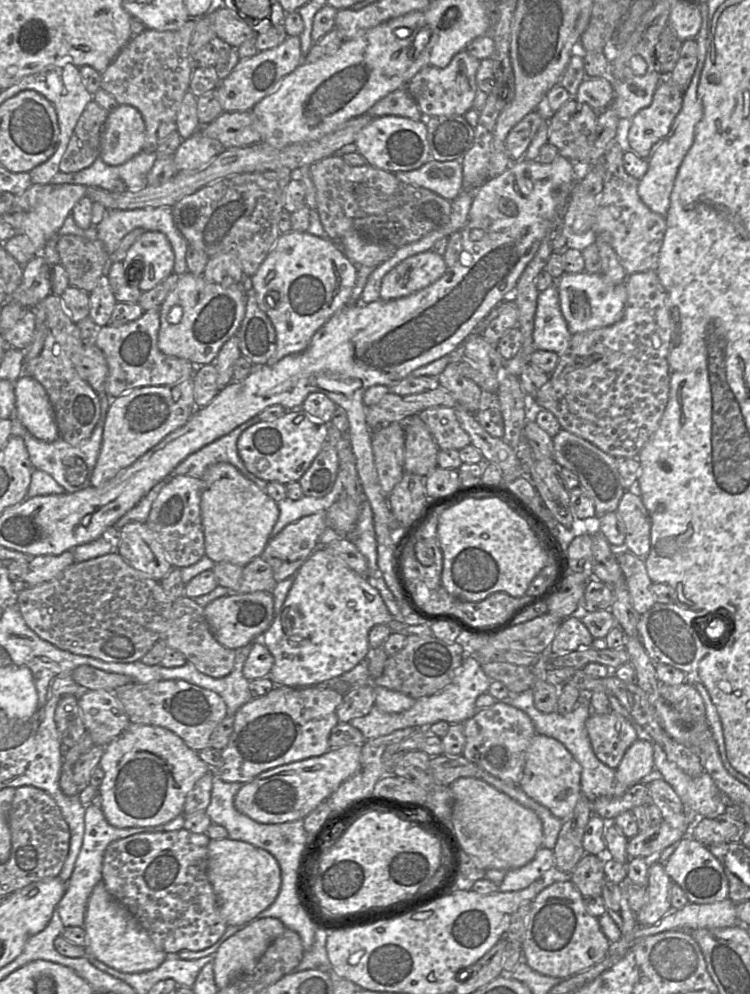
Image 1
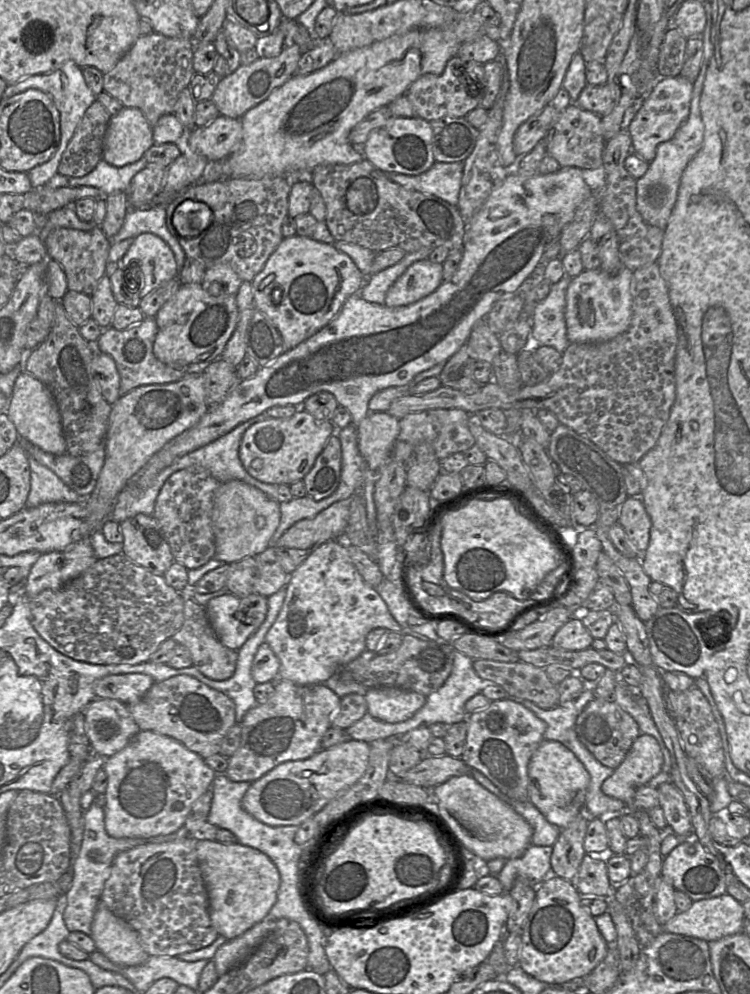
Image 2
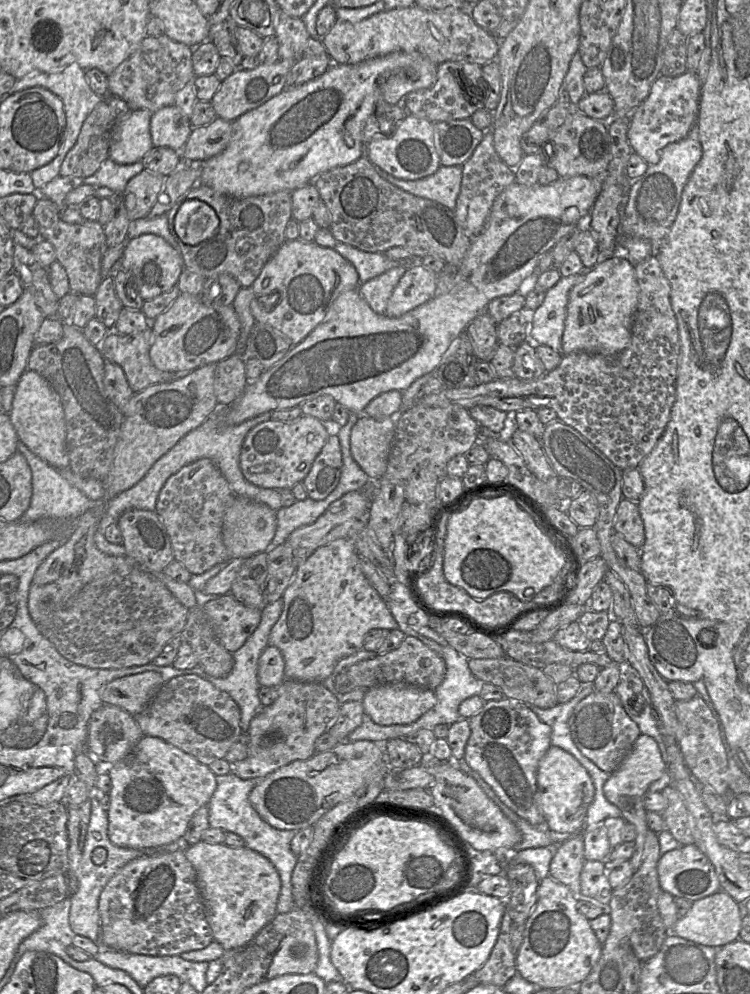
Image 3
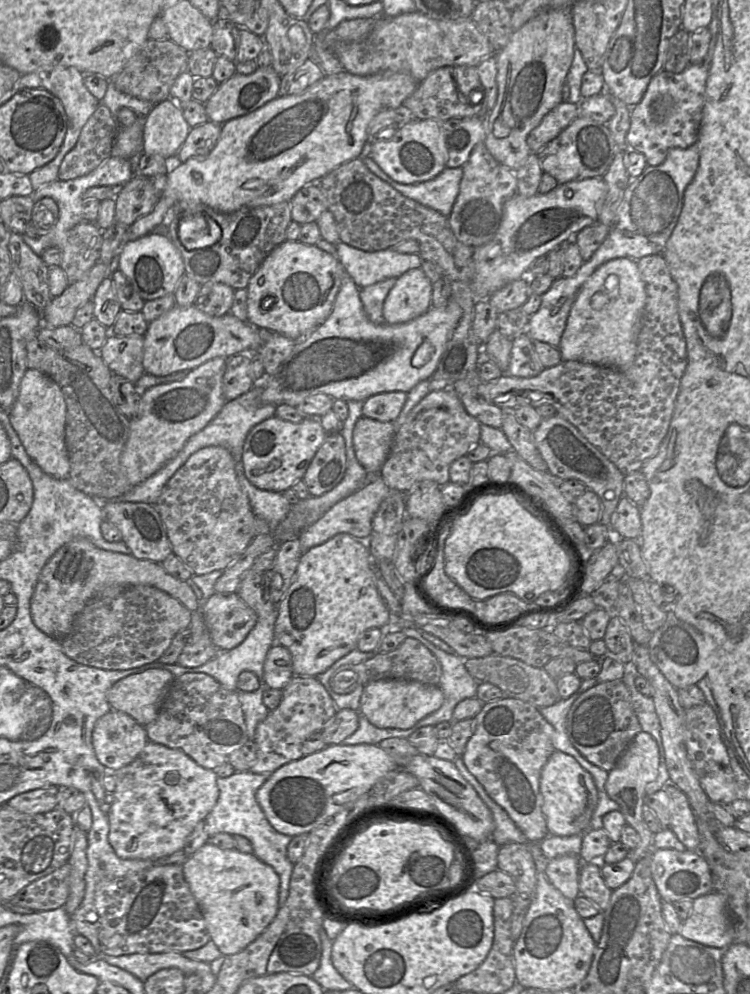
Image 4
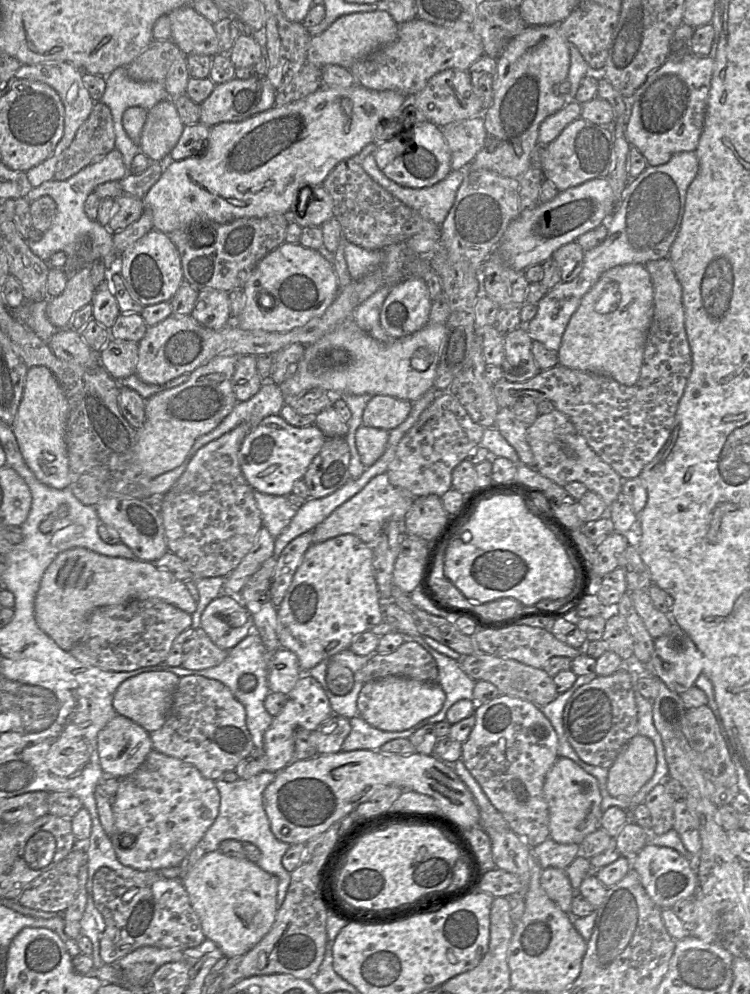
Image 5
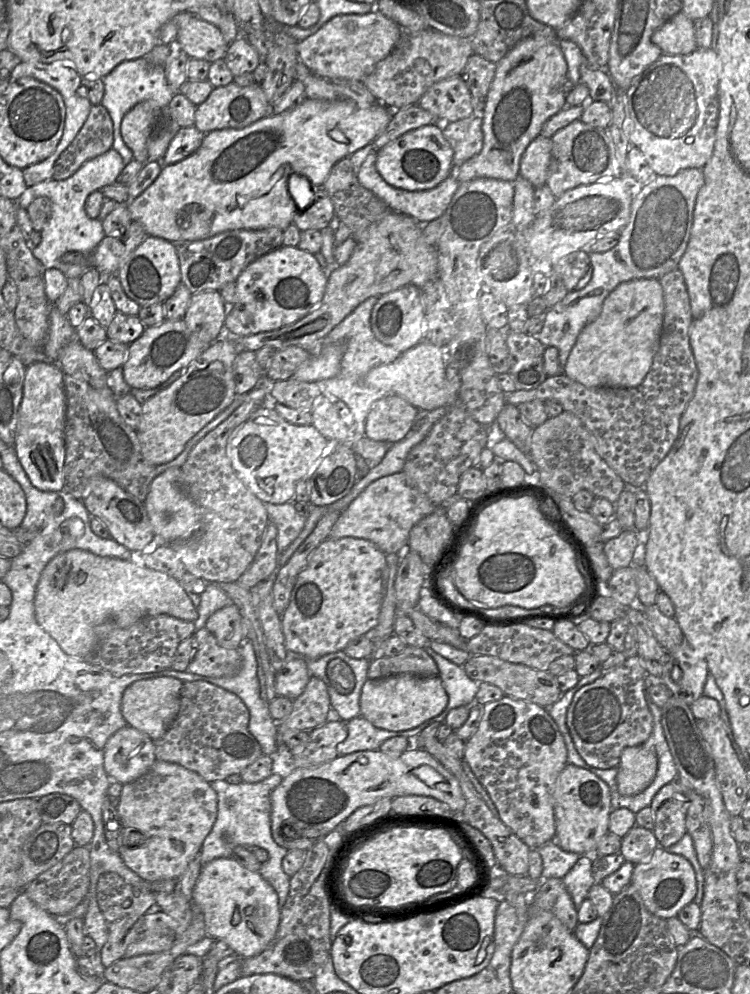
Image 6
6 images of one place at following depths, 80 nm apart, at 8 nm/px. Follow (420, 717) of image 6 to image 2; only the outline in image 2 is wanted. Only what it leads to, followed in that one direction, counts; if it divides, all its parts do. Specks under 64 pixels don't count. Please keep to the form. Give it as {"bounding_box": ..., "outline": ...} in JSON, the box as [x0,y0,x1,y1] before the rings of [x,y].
{"bounding_box":[367,687,426,723],"outline":[[[394,687],[368,688],[367,712],[383,722],[399,723],[410,719],[426,703],[420,693]]]}

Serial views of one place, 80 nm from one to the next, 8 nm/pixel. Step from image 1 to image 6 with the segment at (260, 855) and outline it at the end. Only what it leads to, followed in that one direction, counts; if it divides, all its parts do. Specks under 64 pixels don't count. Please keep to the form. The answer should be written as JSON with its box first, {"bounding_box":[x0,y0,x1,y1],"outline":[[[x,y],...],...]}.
{"bounding_box":[192,858,280,959],"outline":[[[217,858],[202,865],[192,903],[204,915],[207,936],[227,943],[239,959],[260,954],[275,939],[280,923],[276,891],[259,872],[246,869],[232,858]]]}

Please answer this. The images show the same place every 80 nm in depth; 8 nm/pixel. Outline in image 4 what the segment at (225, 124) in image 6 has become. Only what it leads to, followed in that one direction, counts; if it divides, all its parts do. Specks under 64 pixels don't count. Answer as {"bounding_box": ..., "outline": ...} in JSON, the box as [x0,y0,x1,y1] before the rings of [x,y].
{"bounding_box":[204,66,281,125],"outline":[[[272,66],[258,67],[254,73],[249,75],[235,73],[228,80],[218,84],[215,92],[204,104],[208,121],[222,125],[231,119],[247,115],[257,110],[279,96],[280,82],[281,77]]]}

